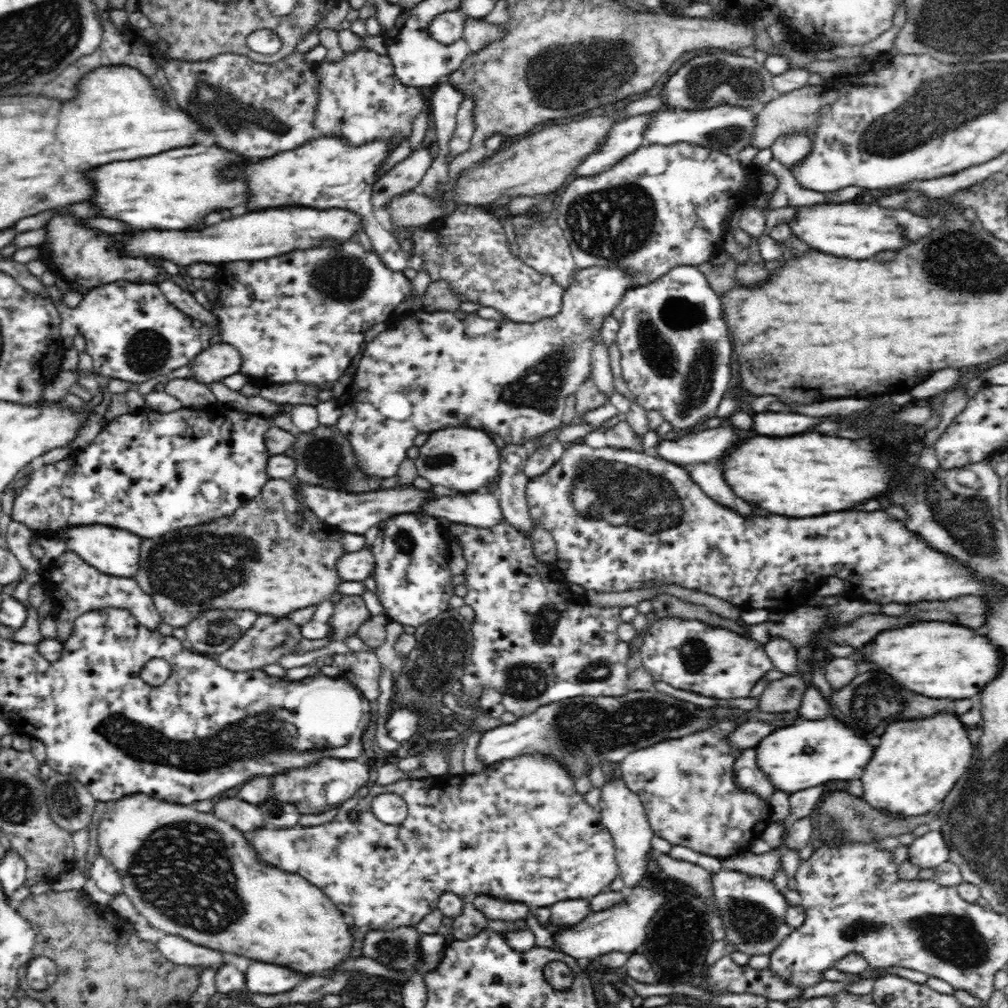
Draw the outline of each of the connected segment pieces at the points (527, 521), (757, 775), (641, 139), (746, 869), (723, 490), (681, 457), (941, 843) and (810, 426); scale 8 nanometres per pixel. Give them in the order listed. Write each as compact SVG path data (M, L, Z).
M507 444L499 453L501 463L497 495L503 516L517 532L530 537L534 523L526 496L530 478L525 474L524 467L531 449L528 445Z
M757 747L744 749L736 759L735 781L740 788L759 794L760 798L769 800L777 791L771 780L758 767Z
M642 114L628 117L611 128L607 136L606 146L598 152L592 153L585 161L582 161L575 170L575 175L592 176L604 172L616 164L626 154L635 152L646 145L645 132L653 121L651 114Z
M777 847L764 854L742 853L741 855L728 857L719 861L719 863L721 868L726 870L772 880L774 873L780 870L780 858L782 858L782 855L782 848Z
M697 464L686 467L688 475L710 499L718 504L734 508L744 517L752 517L752 508L744 499L740 499L724 480L720 480L720 472L716 472L716 464Z
M712 428L712 430L688 431L679 440L660 439L652 451L657 456L683 466L692 462L708 462L712 456L720 456L732 440L736 440L736 432L732 428Z
M932 829L920 838L911 838L908 844L907 860L918 870L940 866L949 860L950 847L943 833Z
M762 412L756 418L756 432L764 436L796 436L808 430L814 430L820 420L812 420L808 416L790 414L790 412Z

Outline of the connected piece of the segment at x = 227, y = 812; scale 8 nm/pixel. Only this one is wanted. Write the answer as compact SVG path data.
M228 797L215 802L211 813L219 820L236 827L243 833L264 827L262 811L252 803L237 797Z

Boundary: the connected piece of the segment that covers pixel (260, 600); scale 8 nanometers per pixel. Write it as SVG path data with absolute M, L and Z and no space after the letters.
M270 479L262 492L232 516L220 517L212 524L182 528L172 534L141 539L140 570L136 582L153 598L162 621L169 626L185 628L200 614L212 608L252 610L273 618L286 617L294 610L318 606L336 592L344 582L339 577L338 560L348 553L342 545L342 531L324 523L300 500L300 482L294 479Z

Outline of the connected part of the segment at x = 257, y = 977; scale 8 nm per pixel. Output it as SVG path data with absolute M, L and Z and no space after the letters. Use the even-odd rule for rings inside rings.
M258 961L250 964L244 974L245 987L249 993L269 996L292 991L298 980L302 978L302 974L292 972L288 968L276 964L262 964Z

